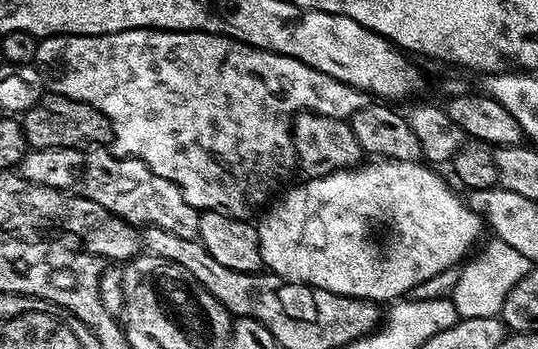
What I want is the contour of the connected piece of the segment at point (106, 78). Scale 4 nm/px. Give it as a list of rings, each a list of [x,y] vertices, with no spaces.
[[[135,28],[101,36],[65,36],[63,34],[46,36],[37,43],[35,66],[42,74],[44,87],[49,93],[74,98],[78,102],[86,102],[107,120],[112,121],[110,151],[113,156],[141,160],[146,166],[150,166],[150,170],[154,170],[154,174],[162,174],[162,178],[174,182],[174,186],[182,190],[182,198],[186,198],[186,202],[190,202],[190,206],[194,206],[197,210],[221,212],[239,220],[248,220],[255,208],[263,209],[289,183],[287,180],[291,178],[292,171],[294,173],[297,171],[292,120],[298,112],[313,112],[330,118],[351,121],[352,116],[358,114],[358,110],[366,110],[366,106],[374,103],[374,97],[368,92],[363,92],[346,82],[338,82],[338,78],[330,78],[330,74],[322,74],[322,70],[314,70],[289,56],[267,52],[238,42],[234,38],[215,36],[209,32],[171,32],[161,28]]]

